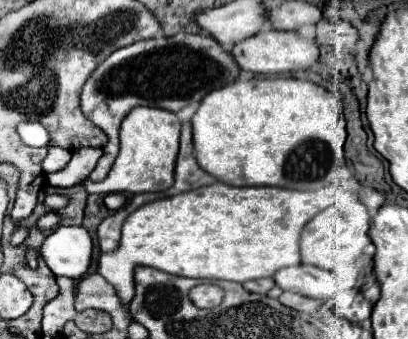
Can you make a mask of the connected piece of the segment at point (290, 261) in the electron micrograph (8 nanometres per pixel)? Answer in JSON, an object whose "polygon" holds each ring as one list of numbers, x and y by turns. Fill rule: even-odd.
{"polygon":[[216,181,212,185,194,189,190,193,180,193,174,197,150,201,126,217,122,225,120,245,110,253,100,253,98,271,106,279,110,279,114,287,118,287,118,297,122,299,122,303,128,305,134,297,134,269,138,265,148,265,148,267,160,269,170,275,180,275,180,277,216,279,216,281,224,279,224,281,244,283,250,279,272,277,274,271,282,267,298,265,300,263,300,247,298,247,300,231,302,231,302,261,308,265,318,265,318,233,322,237,324,229,326,229,326,243,330,245,330,247,326,245,328,251,332,251,332,241,334,241,334,267,336,267,336,263,346,257,356,259,362,255,366,241,360,235,368,233,364,225,370,221,370,213,356,197,352,201,346,201,344,205,334,205,336,211,332,211,332,207,328,205,334,203,336,191,338,191,336,185,328,185,318,191,290,191,290,189,280,189,280,187,232,187,232,185,224,185]]}

